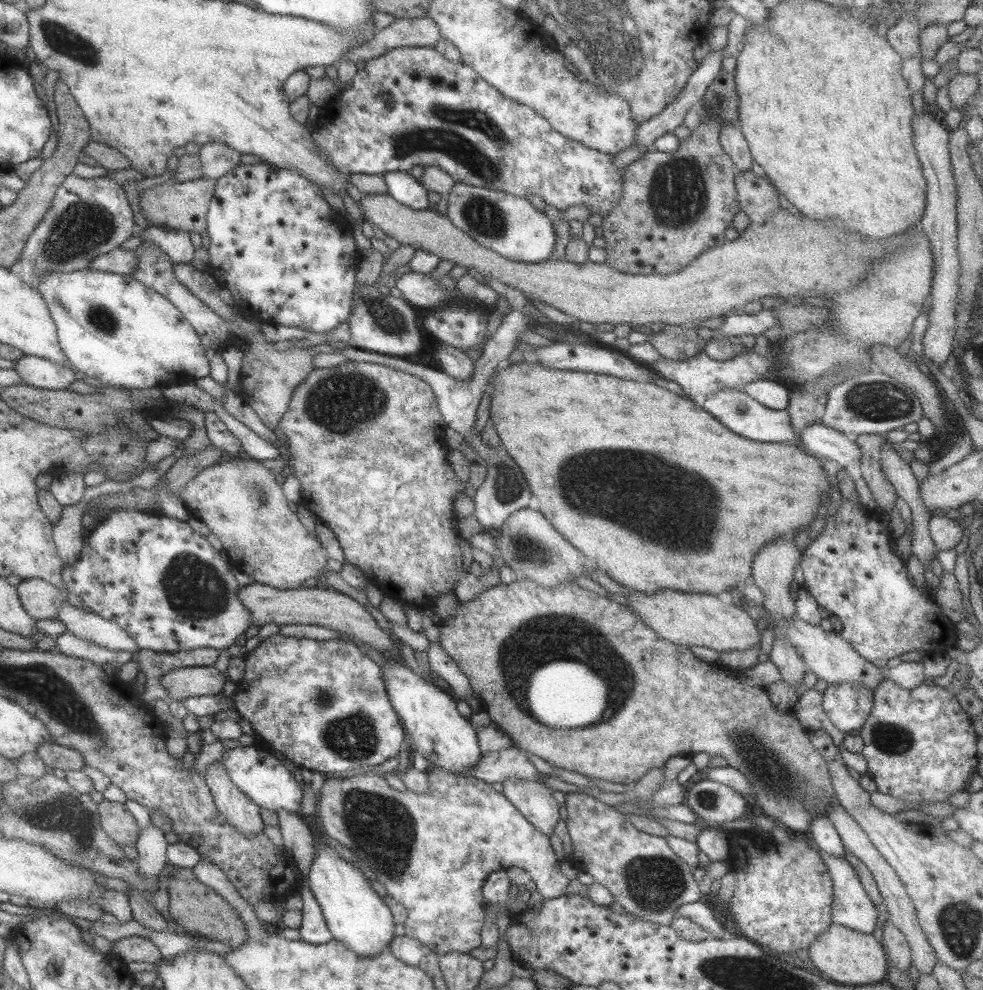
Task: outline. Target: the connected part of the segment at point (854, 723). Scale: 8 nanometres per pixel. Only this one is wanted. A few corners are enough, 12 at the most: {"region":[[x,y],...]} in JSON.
{"region":[[827,685],[822,710],[845,735],[865,723],[872,692]]}

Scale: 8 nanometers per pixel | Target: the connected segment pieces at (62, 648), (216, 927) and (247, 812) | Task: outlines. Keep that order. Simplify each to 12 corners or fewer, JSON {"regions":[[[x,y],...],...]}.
{"regions":[[[69,631],[55,637],[53,650],[97,665],[131,661]],[[172,865],[168,913],[186,931],[233,950],[247,940],[230,904]],[[219,760],[203,776],[216,810],[245,836],[262,832],[259,808]]]}

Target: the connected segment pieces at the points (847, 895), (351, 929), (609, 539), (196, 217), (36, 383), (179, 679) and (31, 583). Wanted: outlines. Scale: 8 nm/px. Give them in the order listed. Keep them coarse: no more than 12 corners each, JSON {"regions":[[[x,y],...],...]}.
{"regions":[[[817,848],[832,882],[830,918],[863,934],[877,910],[844,858]],[[313,842],[307,879],[333,939],[388,949],[394,922],[367,878]],[[523,360],[488,420],[637,592],[717,595],[833,478],[662,383]],[[168,180],[139,192],[151,226],[201,235],[215,181]],[[38,356],[13,360],[21,383],[68,389],[69,367]],[[213,665],[165,673],[160,684],[171,701],[214,697],[224,678]],[[39,578],[14,586],[34,619],[55,619],[64,592]]]}

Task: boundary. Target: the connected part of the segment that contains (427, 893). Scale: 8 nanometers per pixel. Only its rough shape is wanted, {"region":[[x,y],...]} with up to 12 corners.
{"region":[[323,782],[326,837],[438,958],[481,947],[481,886],[565,894],[549,838],[491,784]]}

